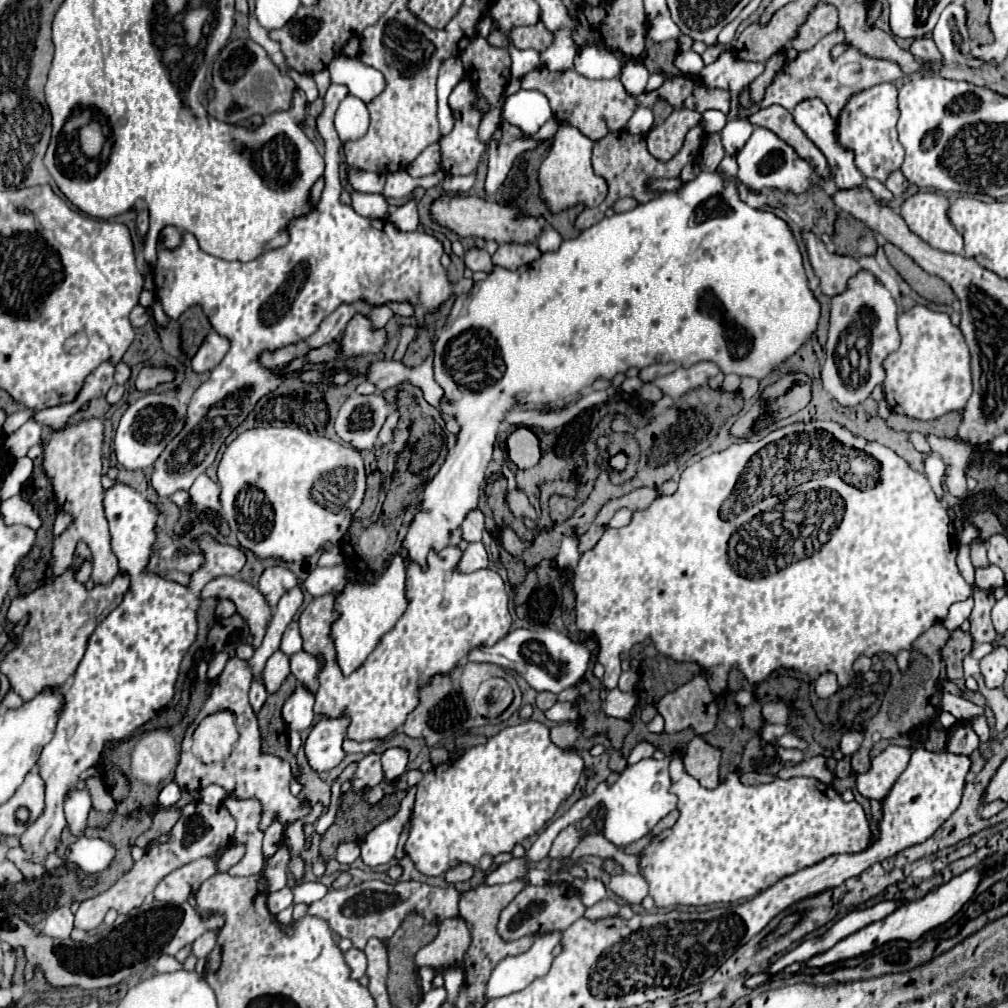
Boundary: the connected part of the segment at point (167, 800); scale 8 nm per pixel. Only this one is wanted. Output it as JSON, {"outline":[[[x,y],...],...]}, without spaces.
{"outline":[[[170,781],[170,783],[164,785],[164,789],[160,791],[160,795],[158,795],[158,805],[160,805],[160,807],[172,807],[172,805],[176,805],[176,803],[180,801],[180,797],[182,797],[180,787],[178,787],[174,781]]]}

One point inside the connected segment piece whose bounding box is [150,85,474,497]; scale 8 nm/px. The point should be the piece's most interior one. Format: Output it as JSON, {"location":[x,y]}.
{"location":[334,256]}

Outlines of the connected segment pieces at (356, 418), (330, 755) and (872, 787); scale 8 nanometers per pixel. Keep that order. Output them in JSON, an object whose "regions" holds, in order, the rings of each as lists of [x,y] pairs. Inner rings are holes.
{"regions":[[[[352,393],[338,411],[334,421],[336,435],[358,451],[370,451],[386,421],[390,407],[382,395]]],[[[342,717],[342,721],[322,719],[314,725],[304,743],[304,751],[308,765],[316,773],[330,771],[344,759],[346,755],[342,749],[344,735],[346,735],[346,717]]],[[[890,745],[878,757],[872,759],[872,767],[856,777],[856,789],[868,799],[882,801],[896,779],[906,769],[911,757],[911,749]]]]}

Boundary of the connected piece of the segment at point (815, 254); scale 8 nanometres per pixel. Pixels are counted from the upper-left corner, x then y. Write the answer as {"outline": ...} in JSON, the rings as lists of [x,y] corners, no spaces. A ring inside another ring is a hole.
{"outline":[[[804,233],[804,243],[808,249],[810,263],[820,277],[820,289],[826,297],[836,297],[846,291],[848,279],[862,271],[856,259],[830,255],[824,243],[814,233]]]}

